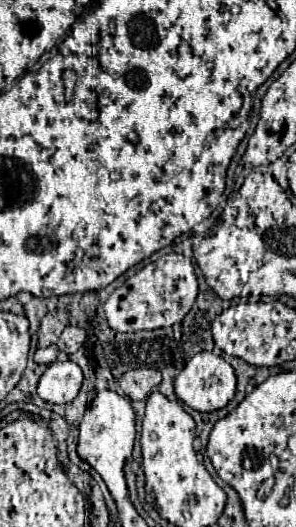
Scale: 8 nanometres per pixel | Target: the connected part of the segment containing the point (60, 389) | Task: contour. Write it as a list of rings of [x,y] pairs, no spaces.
[[[54,361],[40,377],[38,395],[46,403],[72,403],[82,387],[82,369],[72,361]]]

